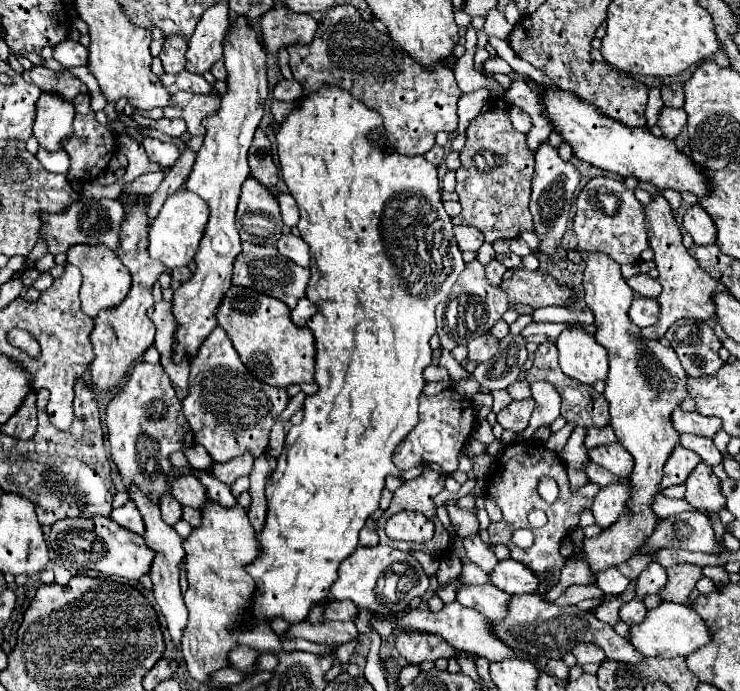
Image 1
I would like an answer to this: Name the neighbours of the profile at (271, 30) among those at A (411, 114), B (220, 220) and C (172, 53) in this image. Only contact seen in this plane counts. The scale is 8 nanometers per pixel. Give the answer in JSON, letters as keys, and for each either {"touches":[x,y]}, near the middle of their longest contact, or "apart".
{"A":{"touches":[305,43]},"B":{"touches":[264,51]},"C":"apart"}

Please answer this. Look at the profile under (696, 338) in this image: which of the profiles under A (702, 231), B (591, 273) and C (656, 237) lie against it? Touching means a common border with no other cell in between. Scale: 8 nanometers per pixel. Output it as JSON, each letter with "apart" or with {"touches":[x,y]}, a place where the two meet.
{"A":"apart","B":{"touches":[680,361]},"C":{"touches":[684,318]}}

